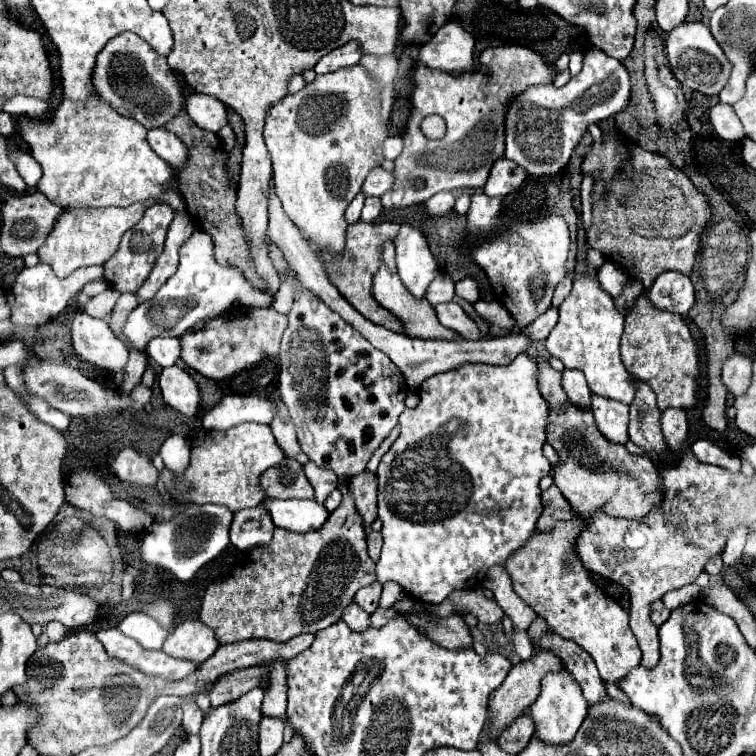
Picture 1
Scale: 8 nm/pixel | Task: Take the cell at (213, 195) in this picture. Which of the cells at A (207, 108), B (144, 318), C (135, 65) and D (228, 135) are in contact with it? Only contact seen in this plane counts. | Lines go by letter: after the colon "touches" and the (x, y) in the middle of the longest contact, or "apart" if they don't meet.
A: touches (196, 124)
B: touches (228, 263)
C: touches (172, 116)
D: touches (221, 143)

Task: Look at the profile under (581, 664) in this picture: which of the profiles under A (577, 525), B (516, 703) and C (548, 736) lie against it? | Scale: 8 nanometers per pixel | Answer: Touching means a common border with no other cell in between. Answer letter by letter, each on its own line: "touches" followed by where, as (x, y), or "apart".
A: touches (581, 648)
B: touches (556, 652)
C: touches (578, 685)

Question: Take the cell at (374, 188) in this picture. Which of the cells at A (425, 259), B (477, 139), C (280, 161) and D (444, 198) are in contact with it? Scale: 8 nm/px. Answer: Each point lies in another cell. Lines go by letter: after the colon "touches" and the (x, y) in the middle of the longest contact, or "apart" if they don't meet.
A: apart
B: touches (392, 186)
C: touches (367, 175)
D: apart

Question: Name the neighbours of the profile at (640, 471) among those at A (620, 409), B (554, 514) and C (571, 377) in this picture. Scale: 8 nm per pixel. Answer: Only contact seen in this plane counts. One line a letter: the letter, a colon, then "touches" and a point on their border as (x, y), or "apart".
A: touches (601, 431)
B: touches (566, 499)
C: touches (579, 407)

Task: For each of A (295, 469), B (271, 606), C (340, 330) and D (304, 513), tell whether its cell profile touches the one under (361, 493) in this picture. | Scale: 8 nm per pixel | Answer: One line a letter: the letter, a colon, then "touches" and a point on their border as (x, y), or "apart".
A: apart
B: touches (355, 507)
C: touches (356, 474)
D: apart

